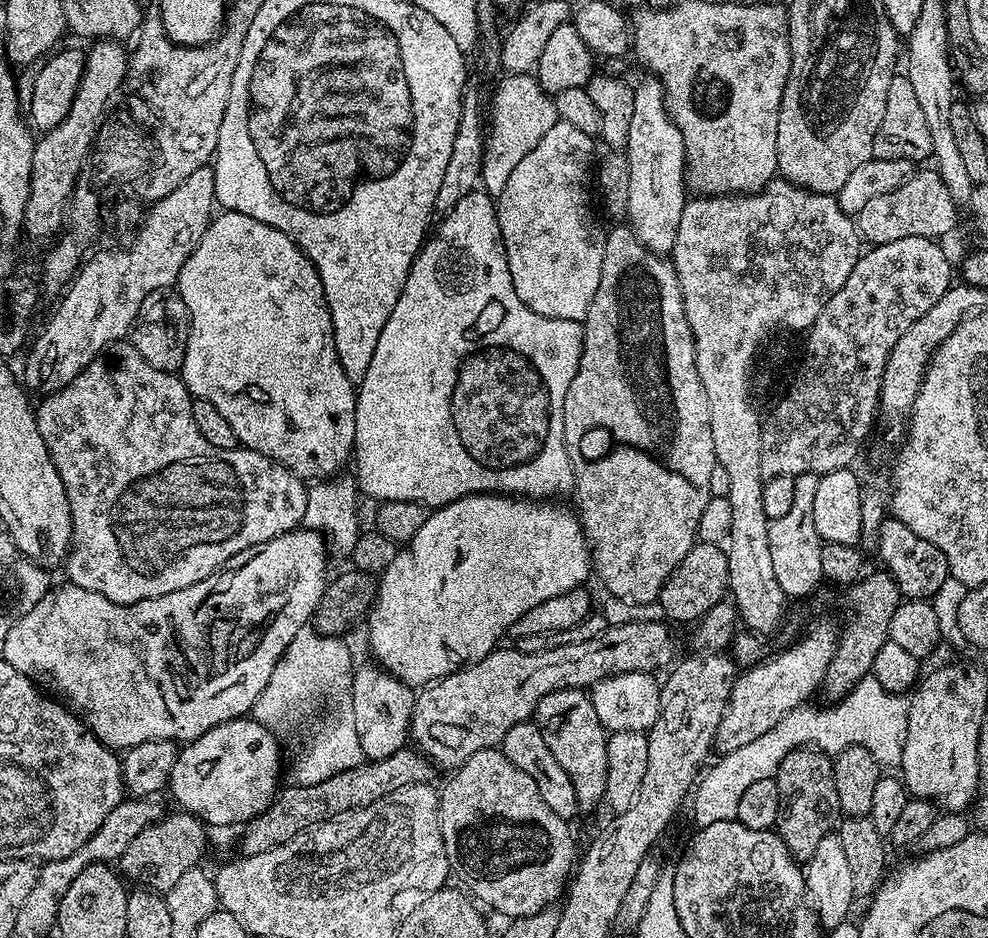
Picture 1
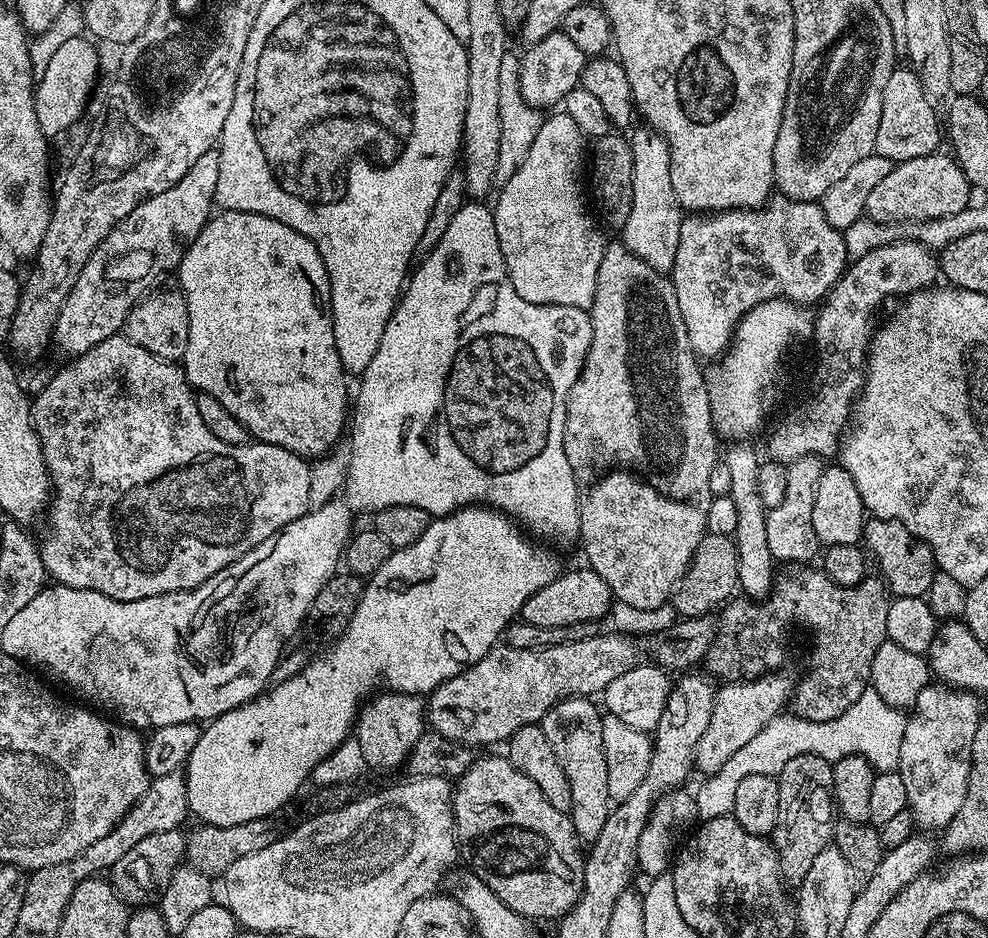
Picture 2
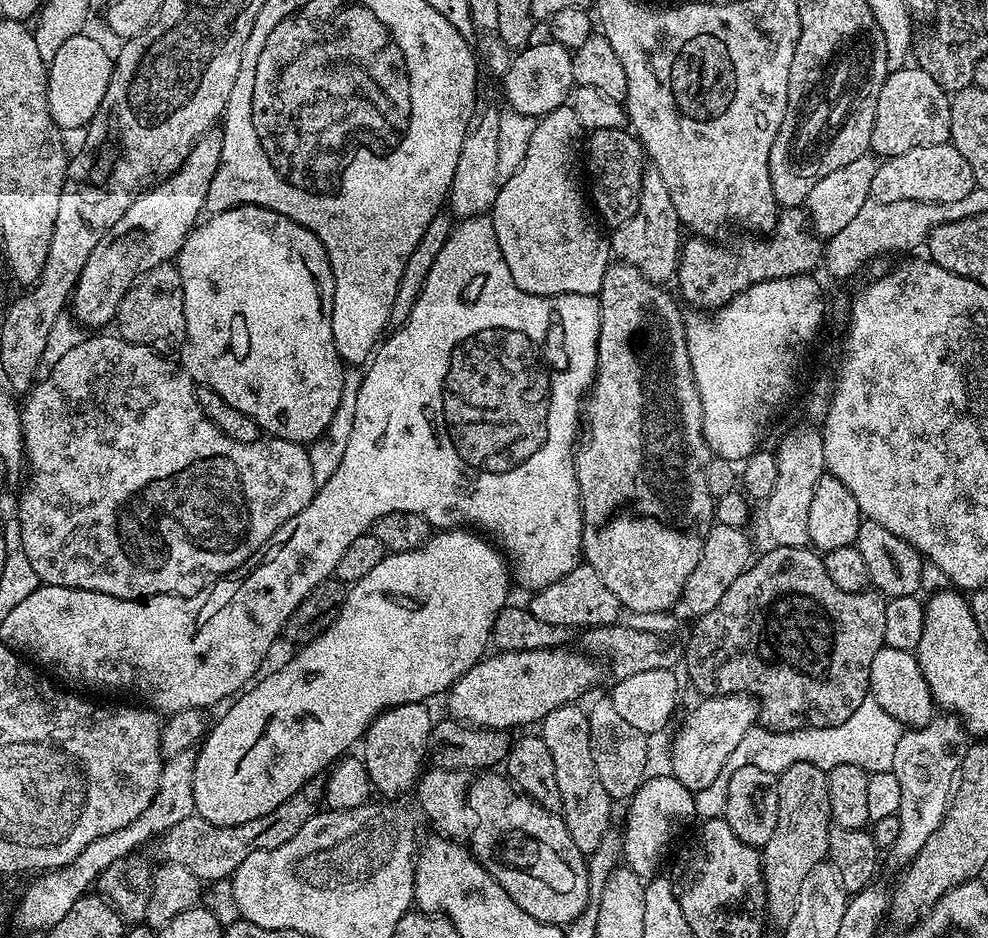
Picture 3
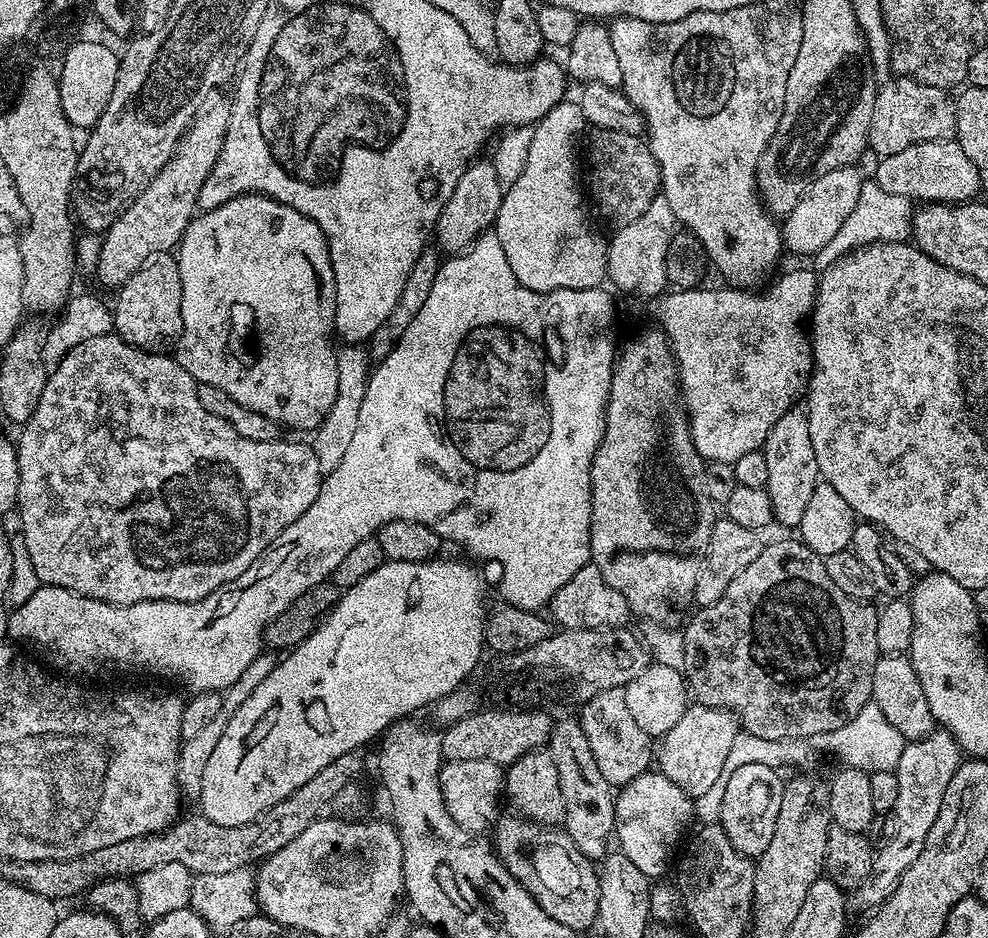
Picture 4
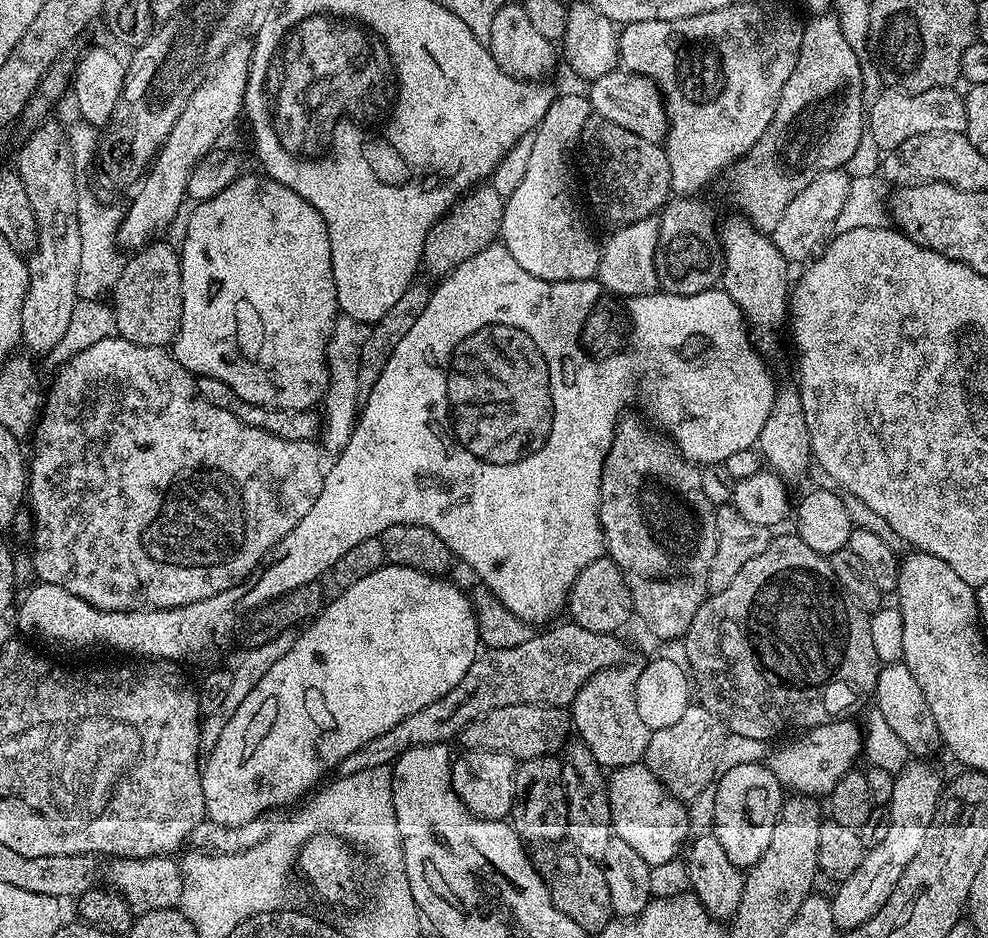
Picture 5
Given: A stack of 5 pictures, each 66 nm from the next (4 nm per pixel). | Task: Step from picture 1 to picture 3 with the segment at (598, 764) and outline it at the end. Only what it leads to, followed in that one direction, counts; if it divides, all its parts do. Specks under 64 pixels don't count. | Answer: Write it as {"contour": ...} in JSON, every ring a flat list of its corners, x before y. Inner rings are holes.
{"contour":[[579,703,563,704,558,706,558,710,550,710,546,718,538,725,538,735,546,742,546,750,550,750,550,758,554,758,554,774,558,777,558,790,560,791,560,807,566,830,570,830,570,839,574,841,574,846,585,854,590,854,598,850,602,843,602,838,613,827,612,808,614,802,606,794,602,782,598,782,598,770,594,766,594,754,592,753,592,743,590,742,590,722,587,711]]}

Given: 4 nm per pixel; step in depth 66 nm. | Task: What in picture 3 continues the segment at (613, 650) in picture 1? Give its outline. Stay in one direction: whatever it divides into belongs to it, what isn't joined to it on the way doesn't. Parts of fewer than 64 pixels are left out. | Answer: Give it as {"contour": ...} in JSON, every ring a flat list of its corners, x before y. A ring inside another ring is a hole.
{"contour":[[565,646,485,655,448,689,447,715,473,728,513,730,523,724,539,725,550,710,579,701,600,680,599,663,583,650,572,650]]}

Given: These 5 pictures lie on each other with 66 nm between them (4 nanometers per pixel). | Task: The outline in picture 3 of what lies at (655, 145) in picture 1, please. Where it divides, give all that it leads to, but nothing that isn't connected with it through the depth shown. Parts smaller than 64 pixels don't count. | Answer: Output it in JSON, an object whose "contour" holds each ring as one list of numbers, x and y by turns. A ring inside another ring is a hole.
{"contour":[[645,171,642,184,638,210,634,218,611,233,610,252,617,261,634,266,650,282,667,285,675,277,680,262,682,225,678,210,674,210,674,202,670,202,670,190,666,190,666,182,662,182,662,174]]}

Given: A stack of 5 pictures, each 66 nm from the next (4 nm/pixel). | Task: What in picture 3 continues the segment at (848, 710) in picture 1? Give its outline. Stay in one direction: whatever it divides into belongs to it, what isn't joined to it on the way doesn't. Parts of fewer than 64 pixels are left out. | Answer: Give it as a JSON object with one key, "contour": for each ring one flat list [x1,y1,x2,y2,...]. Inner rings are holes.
{"contour":[[871,698,864,700,846,722,829,728,803,728,789,732,775,732,772,728,753,726,734,746,734,754,726,758,726,766,722,766,722,774,706,786,706,790,698,790,696,799,696,815,700,818,720,818,726,810,726,794,730,790,730,778,734,770,742,770,742,766,758,766,758,770,766,770,779,777,794,762,810,762,825,770,834,766,858,766,863,772,890,772,894,766,894,749,898,747,902,735,902,725,878,702]]}

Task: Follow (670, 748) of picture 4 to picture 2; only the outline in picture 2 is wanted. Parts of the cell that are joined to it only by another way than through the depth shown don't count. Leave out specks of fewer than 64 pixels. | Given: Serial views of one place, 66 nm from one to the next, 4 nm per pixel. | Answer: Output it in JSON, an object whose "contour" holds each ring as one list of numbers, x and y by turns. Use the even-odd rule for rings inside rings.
{"contour":[[769,674,755,680,728,682,717,687,710,724,696,747,695,767,701,768,701,773,711,774,726,766,730,754,742,750,742,746,746,746,746,742,750,742,750,738,762,730,762,726,785,711,793,687,793,681,788,681,784,674]]}

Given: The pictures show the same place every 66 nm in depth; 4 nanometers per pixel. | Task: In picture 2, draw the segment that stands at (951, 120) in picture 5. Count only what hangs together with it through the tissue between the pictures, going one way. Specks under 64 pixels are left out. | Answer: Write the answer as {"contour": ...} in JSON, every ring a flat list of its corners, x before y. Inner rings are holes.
{"contour":[[911,67,893,68,886,81,886,90,882,90,882,122,878,122,875,155,899,162,937,151,941,147,940,140,942,144,942,120,936,117,931,103,933,101]]}

